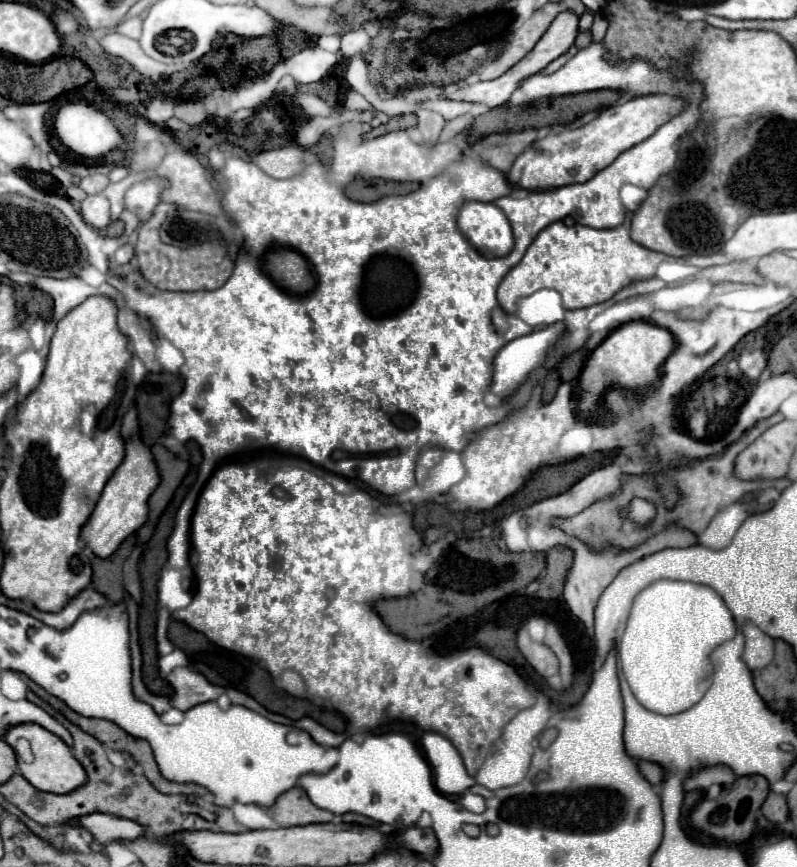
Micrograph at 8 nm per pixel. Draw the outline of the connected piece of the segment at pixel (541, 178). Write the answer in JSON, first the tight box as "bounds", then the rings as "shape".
{"bounds":[506,95,688,191],"shape":[[[644,95],[632,99],[626,97],[616,105],[604,109],[596,119],[586,125],[574,129],[570,127],[560,135],[548,135],[534,141],[524,153],[516,157],[506,177],[510,179],[510,185],[514,189],[518,187],[528,191],[584,183],[600,169],[608,167],[622,151],[654,135],[654,131],[658,131],[662,123],[668,123],[674,115],[678,115],[678,111],[684,111],[686,107],[688,101],[682,95]]]}

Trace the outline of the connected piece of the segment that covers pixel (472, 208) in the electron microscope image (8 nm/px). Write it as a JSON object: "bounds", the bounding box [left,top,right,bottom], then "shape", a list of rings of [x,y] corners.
{"bounds":[458,203,514,257],"shape":[[[466,203],[458,215],[458,227],[482,255],[506,257],[514,247],[510,221],[494,203]]]}

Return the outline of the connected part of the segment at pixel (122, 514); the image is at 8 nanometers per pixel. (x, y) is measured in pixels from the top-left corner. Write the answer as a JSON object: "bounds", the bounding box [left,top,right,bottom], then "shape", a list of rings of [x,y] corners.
{"bounds":[80,411,160,559],"shape":[[[130,411],[122,419],[122,439],[124,439],[124,461],[118,465],[110,481],[106,483],[90,519],[80,531],[80,539],[92,549],[92,553],[100,559],[110,557],[120,543],[132,535],[136,529],[140,529],[146,521],[148,515],[148,497],[160,483],[156,465],[152,461],[152,455],[144,443],[140,443],[138,437],[138,421],[136,421],[136,411]]]}

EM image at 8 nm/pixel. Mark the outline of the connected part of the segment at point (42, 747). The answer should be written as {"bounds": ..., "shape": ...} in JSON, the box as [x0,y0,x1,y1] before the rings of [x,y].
{"bounds":[6,723,86,793],"shape":[[[24,723],[24,725],[16,725],[10,727],[6,733],[6,741],[8,743],[16,743],[20,737],[28,739],[32,745],[32,753],[34,753],[34,761],[32,763],[18,763],[22,775],[40,791],[50,791],[50,793],[66,793],[66,791],[74,791],[74,787],[82,787],[82,783],[86,783],[86,771],[82,769],[82,765],[78,763],[78,759],[74,759],[70,747],[56,737],[54,733],[42,729],[36,723]]]}

